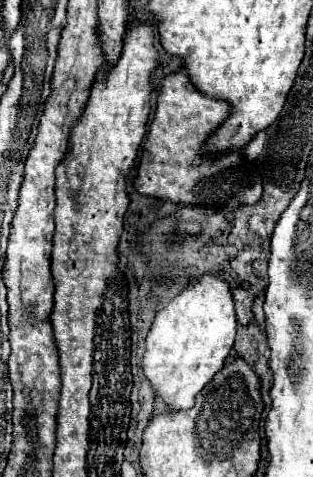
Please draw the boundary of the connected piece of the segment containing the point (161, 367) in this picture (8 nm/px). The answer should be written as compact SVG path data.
M204 275L200 283L190 285L184 291L180 291L168 303L168 307L164 307L164 311L156 313L152 329L146 337L142 371L146 379L150 381L156 397L160 397L170 411L182 411L182 409L194 407L194 397L222 369L224 359L228 357L234 345L234 335L236 335L236 313L234 313L234 301L232 301L228 283L224 283L220 277Z

